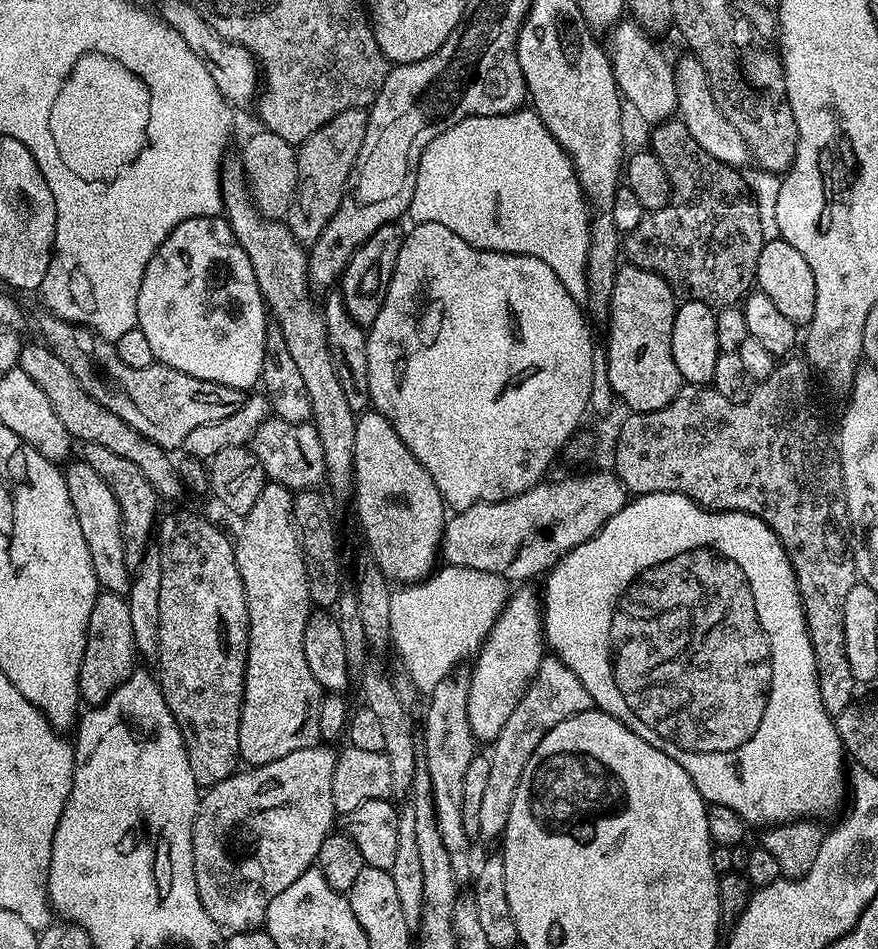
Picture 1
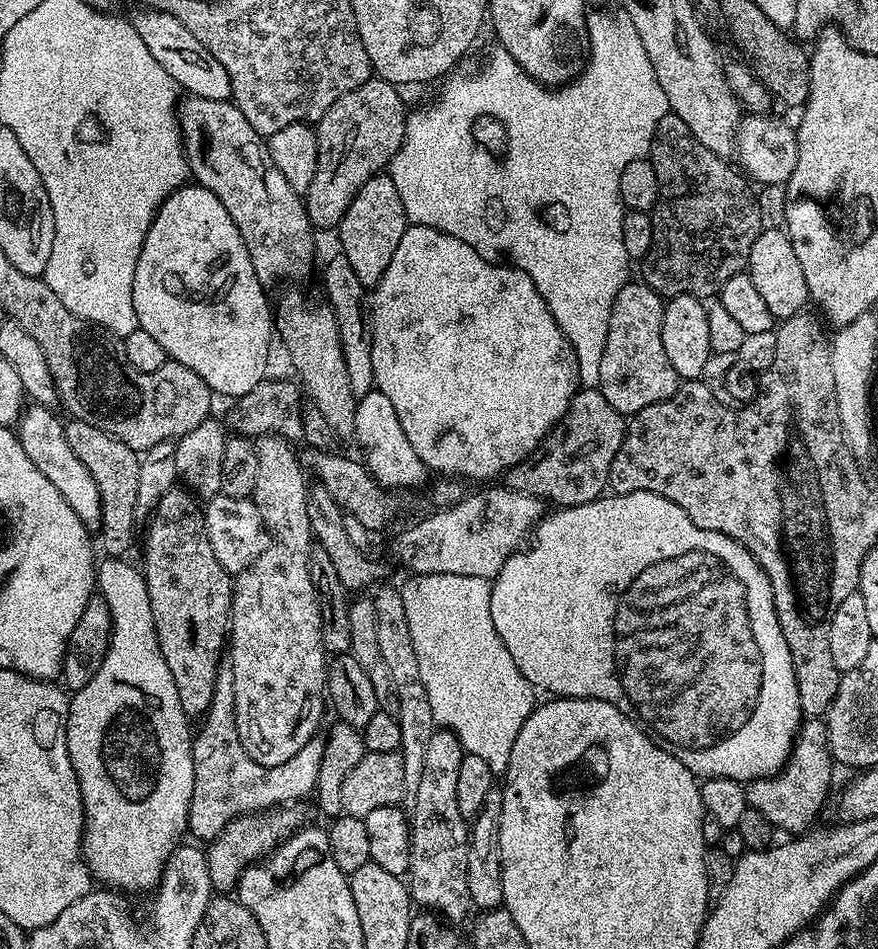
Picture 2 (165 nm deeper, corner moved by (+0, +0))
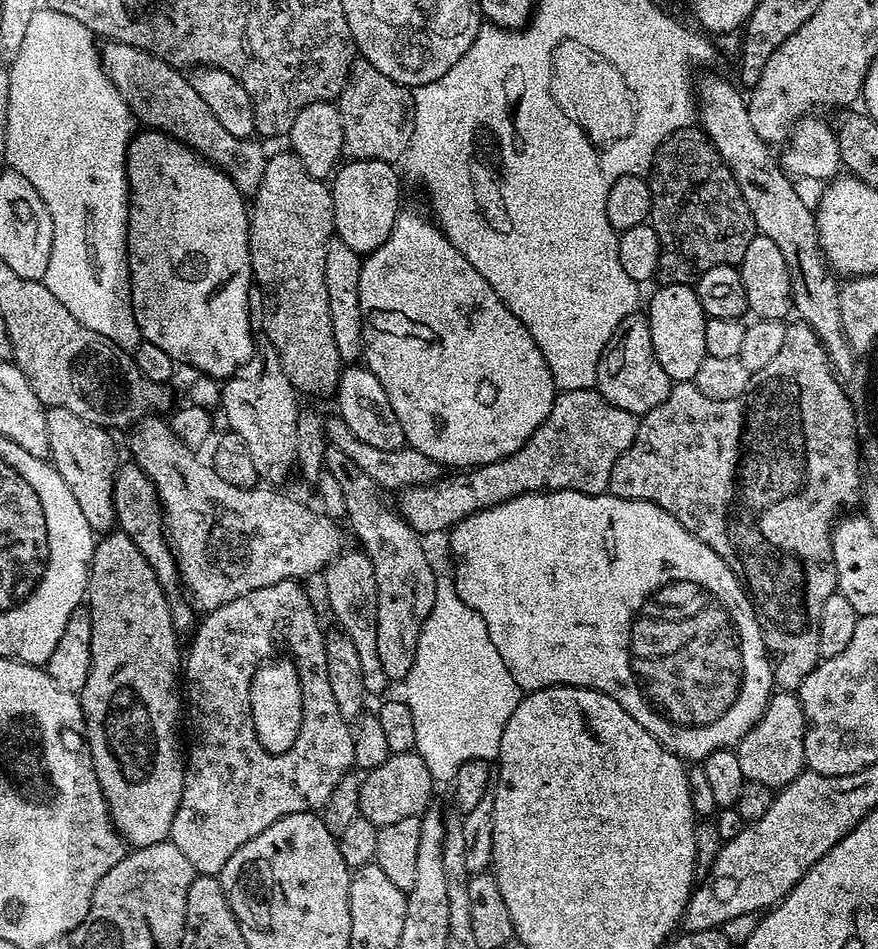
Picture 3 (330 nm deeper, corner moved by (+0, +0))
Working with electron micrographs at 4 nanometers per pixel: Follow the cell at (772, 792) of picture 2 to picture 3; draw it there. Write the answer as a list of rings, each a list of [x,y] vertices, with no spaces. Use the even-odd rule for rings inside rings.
[[[773,691],[762,718],[735,745],[738,763],[742,766],[745,780],[762,782],[773,790],[784,788],[805,771],[804,739],[808,719],[796,692]]]

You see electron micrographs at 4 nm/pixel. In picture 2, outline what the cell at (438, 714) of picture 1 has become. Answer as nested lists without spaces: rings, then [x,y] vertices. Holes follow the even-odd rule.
[[[447,730],[433,731],[430,742],[426,745],[424,769],[418,782],[418,790],[410,797],[410,866],[407,879],[410,881],[413,905],[427,910],[445,921],[469,919],[468,911],[474,905],[470,890],[466,886],[466,858],[468,857],[469,821],[462,818],[458,811],[458,766],[462,766],[465,750],[453,732]]]

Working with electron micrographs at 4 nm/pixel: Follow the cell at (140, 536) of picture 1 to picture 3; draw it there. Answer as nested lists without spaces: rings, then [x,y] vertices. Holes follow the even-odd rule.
[[[48,408],[46,411],[46,431],[50,437],[50,463],[62,474],[62,482],[70,494],[78,501],[78,507],[90,530],[97,534],[107,534],[117,527],[116,511],[114,510],[114,478],[118,467],[116,460],[116,444],[112,441],[113,433],[107,428],[98,426],[94,422],[86,422],[86,418],[78,418],[78,414],[61,408]]]

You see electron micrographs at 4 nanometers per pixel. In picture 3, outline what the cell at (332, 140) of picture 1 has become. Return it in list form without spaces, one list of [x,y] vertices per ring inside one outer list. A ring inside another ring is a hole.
[[[363,58],[352,61],[348,85],[338,97],[342,118],[342,146],[348,160],[387,160],[407,157],[408,147],[414,138],[414,102],[412,92],[405,86],[386,78],[374,70]]]

